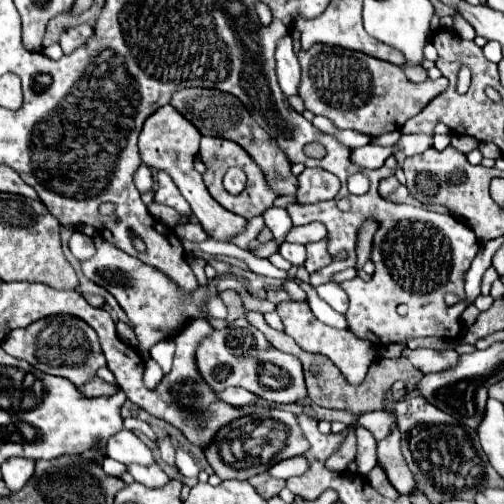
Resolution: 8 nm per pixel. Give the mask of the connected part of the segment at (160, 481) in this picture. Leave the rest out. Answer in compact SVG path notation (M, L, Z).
M127 465L127 471L133 475L135 481L147 485L147 487L157 487L157 485L165 485L169 481L169 477L163 473L163 469L159 465Z

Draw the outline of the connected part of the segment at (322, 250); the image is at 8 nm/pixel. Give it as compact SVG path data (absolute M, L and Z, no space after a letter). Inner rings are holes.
M325 239L307 245L307 259L305 259L305 269L307 271L317 271L317 269L321 269L321 267L325 267L329 263L331 263L331 257L327 253Z

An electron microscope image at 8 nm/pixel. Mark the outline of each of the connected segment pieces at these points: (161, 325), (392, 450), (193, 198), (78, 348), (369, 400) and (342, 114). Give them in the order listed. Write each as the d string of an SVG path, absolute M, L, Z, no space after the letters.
M99 233L95 235L95 249L97 249L95 255L81 263L81 271L87 279L101 285L103 289L107 289L117 299L117 303L121 305L121 309L127 313L129 321L135 327L141 349L149 349L151 345L155 345L163 339L175 337L175 331L185 327L189 323L189 319L203 317L199 313L199 309L201 309L201 303L205 299L207 299L209 313L213 317L223 317L225 307L223 307L221 299L217 299L219 293L215 287L221 277L211 279L209 287L199 287L193 295L189 295L189 293L183 293L169 277L165 277L163 273L157 273L149 265L143 265L139 259L129 257L127 253L117 249L113 243L103 239Z
M393 425L391 433L377 443L377 455L379 455L377 463L385 469L391 485L401 495L409 495L411 489L415 489L415 481L413 481L413 473L407 469L407 463L403 461L403 455L401 455L397 425Z
M163 105L151 117L147 117L147 121L143 125L143 131L139 135L141 161L151 169L169 173L169 177L175 181L181 195L191 205L193 215L199 219L203 229L209 233L209 237L213 237L217 241L227 241L227 239L239 235L245 229L245 219L231 213L231 211L227 211L227 209L223 209L207 193L207 189L203 185L203 179L201 179L201 173L197 173L195 167L193 167L193 159L199 151L199 141L201 141L201 133L195 129L195 125L191 125L181 113L171 109L171 105Z
M51 315L23 329L15 329L7 335L1 347L11 357L23 359L43 373L65 377L73 385L83 385L87 379L95 377L95 371L99 367L105 365L105 355L99 347L97 333L75 315Z
M247 313L245 315L249 319L251 325L255 325L265 337L267 341L279 349L279 351L285 351L285 353L291 353L295 355L301 363L303 363L303 373L305 373L305 383L307 383L307 391L309 391L309 399L313 403L317 403L319 407L325 407L325 409L339 409L339 411L349 411L353 415L361 415L361 413L367 413L367 411L375 411L375 409L383 409L383 395L385 391L395 383L395 381L407 381L407 383L419 383L423 373L417 371L405 357L397 357L397 359L375 359L369 367L369 373L367 377L363 379L363 383L359 385L351 385L343 375L341 371L335 367L335 363L329 359L329 357L323 357L319 353L307 353L303 351L291 337L287 337L283 331L275 331L271 329L263 315L261 313Z
M313 45L307 51L299 51L299 63L299 97L305 107L313 115L331 119L337 129L353 129L369 137L401 129L411 115L417 115L427 101L447 87L445 77L437 81L427 79L423 83L411 83L401 67L335 45Z

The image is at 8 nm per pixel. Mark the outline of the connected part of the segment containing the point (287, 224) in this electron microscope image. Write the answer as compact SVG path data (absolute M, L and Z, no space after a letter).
M271 207L263 213L263 221L265 225L271 229L274 239L280 246L283 243L283 237L287 235L287 229L293 227L291 219L287 217L287 211L285 209L279 209L279 207Z

